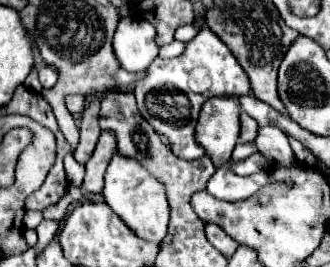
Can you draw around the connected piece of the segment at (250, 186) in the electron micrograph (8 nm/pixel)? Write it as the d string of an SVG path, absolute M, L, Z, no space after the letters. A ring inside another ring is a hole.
M220 168L210 178L206 190L218 200L238 202L238 200L250 198L254 192L258 192L266 184L268 184L266 172L258 172L258 174L252 174L252 176L238 176L232 170Z

